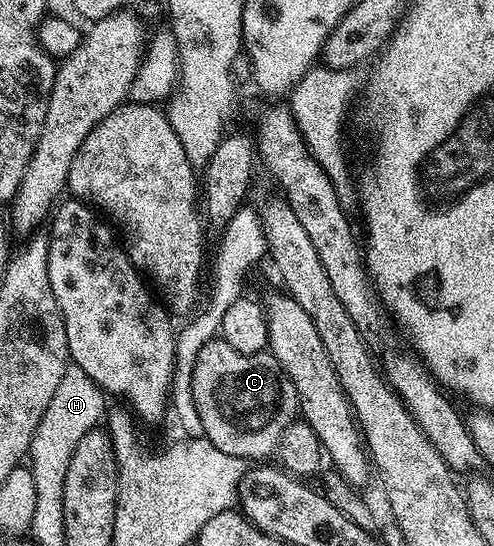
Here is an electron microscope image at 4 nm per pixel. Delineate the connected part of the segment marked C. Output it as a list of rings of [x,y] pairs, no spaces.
[[[214,337],[200,348],[191,378],[192,400],[206,439],[221,452],[247,460],[266,460],[278,448],[284,428],[299,417],[300,403],[294,382],[269,352],[245,354]]]

